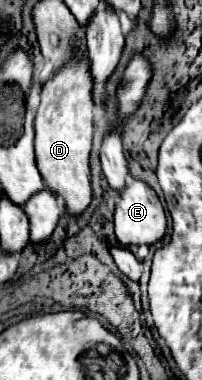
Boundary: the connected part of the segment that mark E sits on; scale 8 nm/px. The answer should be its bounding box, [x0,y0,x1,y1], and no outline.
[114,177,166,245]

